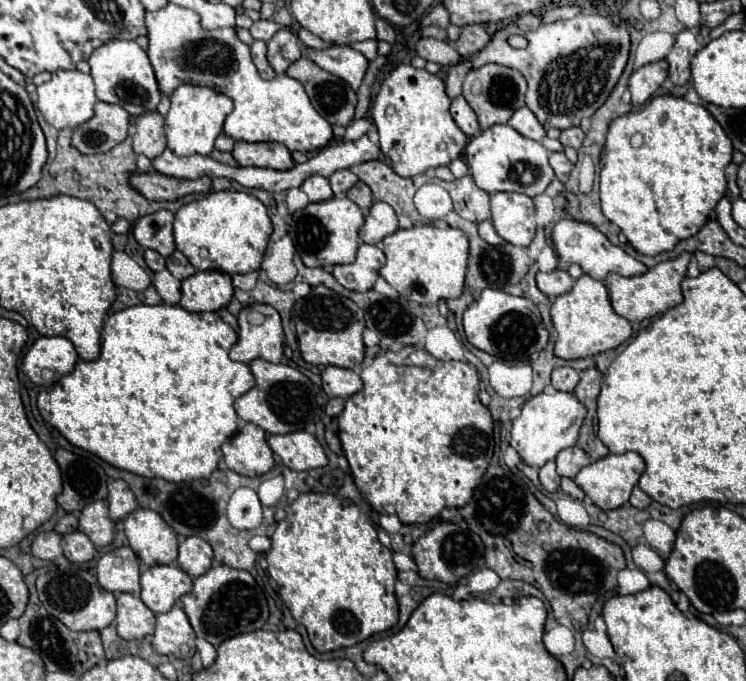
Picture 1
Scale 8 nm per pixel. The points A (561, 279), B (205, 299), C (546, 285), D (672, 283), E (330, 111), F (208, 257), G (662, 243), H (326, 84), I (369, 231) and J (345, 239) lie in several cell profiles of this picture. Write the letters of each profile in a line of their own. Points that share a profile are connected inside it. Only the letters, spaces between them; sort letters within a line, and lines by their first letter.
A C
B
D
E H
F
G
I
J

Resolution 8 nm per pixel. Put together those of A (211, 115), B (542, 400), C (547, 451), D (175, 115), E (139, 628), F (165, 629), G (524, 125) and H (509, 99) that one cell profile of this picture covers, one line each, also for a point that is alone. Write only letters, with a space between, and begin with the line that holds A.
A D
B C
E
F
G
H

